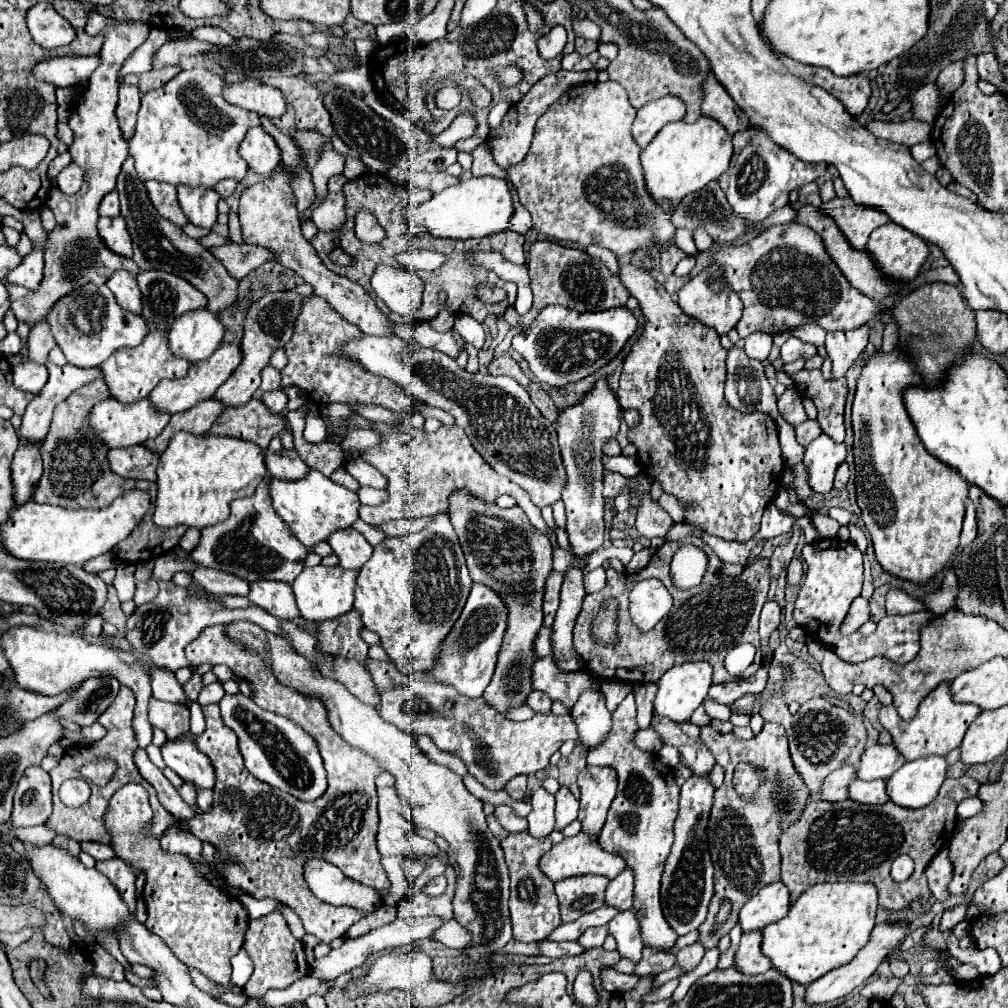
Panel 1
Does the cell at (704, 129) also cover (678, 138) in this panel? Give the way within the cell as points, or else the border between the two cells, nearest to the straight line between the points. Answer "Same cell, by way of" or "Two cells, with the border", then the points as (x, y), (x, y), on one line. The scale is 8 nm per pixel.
Same cell, by way of (691, 135)

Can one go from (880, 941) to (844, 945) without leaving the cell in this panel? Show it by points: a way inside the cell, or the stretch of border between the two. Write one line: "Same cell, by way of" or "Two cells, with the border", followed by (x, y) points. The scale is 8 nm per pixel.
Two cells, with the border (820, 977), (852, 961), (858, 954), (858, 951), (870, 940), (875, 924)

